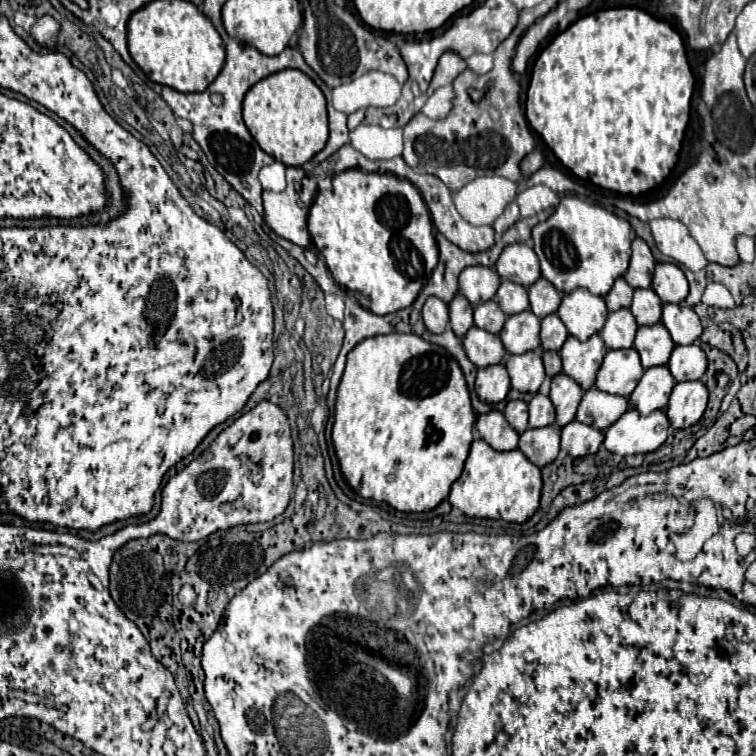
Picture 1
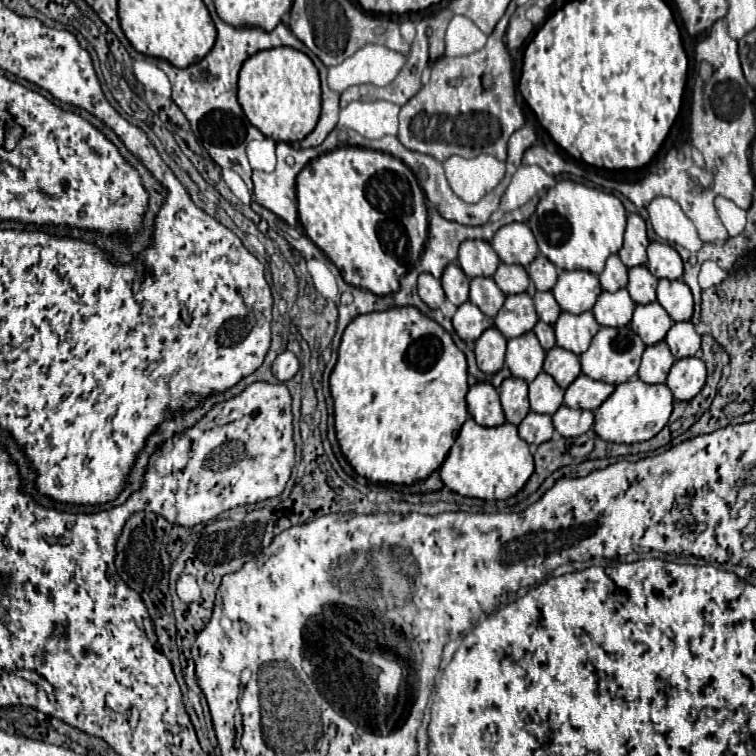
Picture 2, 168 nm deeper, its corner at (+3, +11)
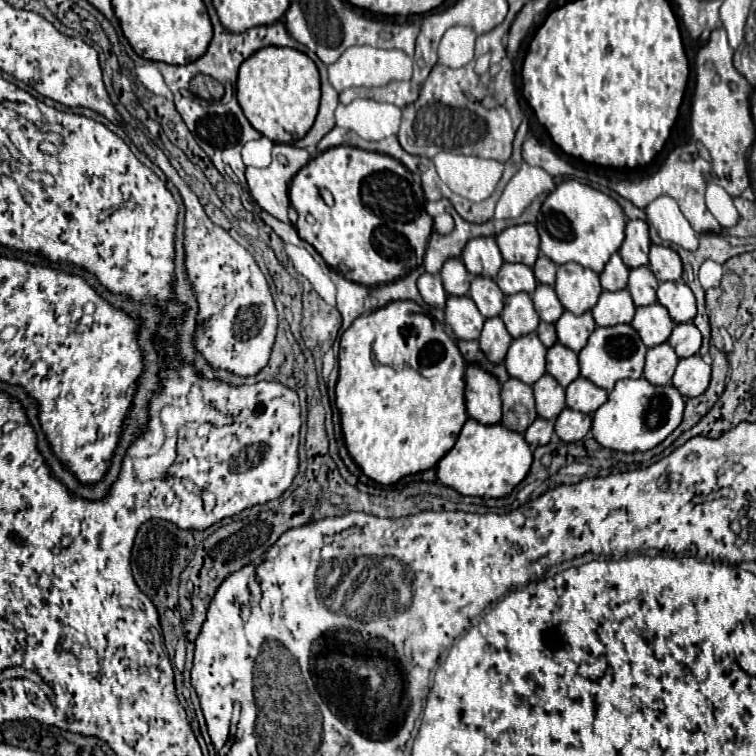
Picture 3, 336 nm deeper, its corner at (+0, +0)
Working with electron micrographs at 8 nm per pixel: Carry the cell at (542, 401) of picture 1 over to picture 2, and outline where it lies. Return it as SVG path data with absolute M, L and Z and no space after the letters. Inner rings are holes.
M540 372L530 382L530 408L532 408L532 412L540 412L540 414L550 414L552 416L562 404L562 396L564 396L562 388L546 372Z

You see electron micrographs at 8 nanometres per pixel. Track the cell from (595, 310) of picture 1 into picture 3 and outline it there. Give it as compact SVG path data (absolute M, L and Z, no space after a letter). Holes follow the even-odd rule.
M565 263L557 269L555 291L567 311L583 315L585 311L591 311L595 307L603 289L599 285L597 273L577 263Z

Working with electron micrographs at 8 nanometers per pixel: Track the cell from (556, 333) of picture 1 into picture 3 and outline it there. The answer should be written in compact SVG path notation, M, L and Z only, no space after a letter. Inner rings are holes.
M537 285L535 293L531 295L533 303L535 303L535 311L537 315L541 317L541 321L545 323L555 323L561 315L563 315L563 305L559 303L557 295L555 295L555 289L549 287L549 285Z

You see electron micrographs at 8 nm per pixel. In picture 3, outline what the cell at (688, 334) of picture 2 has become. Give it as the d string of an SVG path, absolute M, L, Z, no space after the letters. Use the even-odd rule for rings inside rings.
M679 323L669 337L669 345L675 349L679 359L693 357L701 349L701 333L693 323Z

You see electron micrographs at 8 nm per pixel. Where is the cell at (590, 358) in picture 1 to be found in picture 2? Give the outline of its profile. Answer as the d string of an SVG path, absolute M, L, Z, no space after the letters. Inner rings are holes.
M562 312L554 324L556 344L574 354L582 354L590 346L590 340L594 332L598 332L598 328L600 326L594 320L592 312L582 312L582 314Z

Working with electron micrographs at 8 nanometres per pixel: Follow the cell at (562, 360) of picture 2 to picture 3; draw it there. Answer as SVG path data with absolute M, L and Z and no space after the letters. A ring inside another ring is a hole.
M555 343L547 351L547 373L561 385L567 387L571 381L579 377L579 361L577 355L563 347L561 343Z

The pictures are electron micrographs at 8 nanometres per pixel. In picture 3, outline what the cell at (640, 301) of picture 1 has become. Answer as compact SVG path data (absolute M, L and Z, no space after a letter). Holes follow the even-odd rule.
M637 267L637 269L631 269L629 273L629 293L633 297L633 303L637 307L643 307L643 305L653 305L657 303L657 287L659 287L659 281L655 279L655 275L649 271L649 267Z

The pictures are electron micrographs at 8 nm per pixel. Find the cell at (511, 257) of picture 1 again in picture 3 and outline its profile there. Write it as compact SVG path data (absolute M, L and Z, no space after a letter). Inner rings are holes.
M513 225L495 237L503 261L533 267L539 257L539 235L535 225Z

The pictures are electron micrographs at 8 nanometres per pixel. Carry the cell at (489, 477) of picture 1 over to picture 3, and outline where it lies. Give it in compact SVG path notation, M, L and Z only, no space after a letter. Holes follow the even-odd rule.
M467 419L455 447L437 463L437 479L461 495L501 499L511 495L525 479L531 461L533 453L523 435L509 431L503 425L481 425L475 419Z

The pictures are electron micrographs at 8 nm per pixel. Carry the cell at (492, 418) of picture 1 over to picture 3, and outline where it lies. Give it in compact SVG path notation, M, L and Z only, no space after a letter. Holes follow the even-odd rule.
M467 365L465 373L465 401L471 419L483 425L497 425L501 421L499 381L477 365Z

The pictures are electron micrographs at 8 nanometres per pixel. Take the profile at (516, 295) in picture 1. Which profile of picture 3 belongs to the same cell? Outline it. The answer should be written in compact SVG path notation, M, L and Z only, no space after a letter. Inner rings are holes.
M503 263L497 275L497 285L505 295L515 295L515 293L533 293L537 287L533 269L521 263Z

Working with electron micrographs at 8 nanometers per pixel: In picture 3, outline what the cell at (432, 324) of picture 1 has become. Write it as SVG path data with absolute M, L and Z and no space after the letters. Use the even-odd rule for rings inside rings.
M423 273L417 281L417 289L423 297L423 301L435 309L443 309L447 303L447 293L443 289L441 277L439 275L431 275L431 273Z

